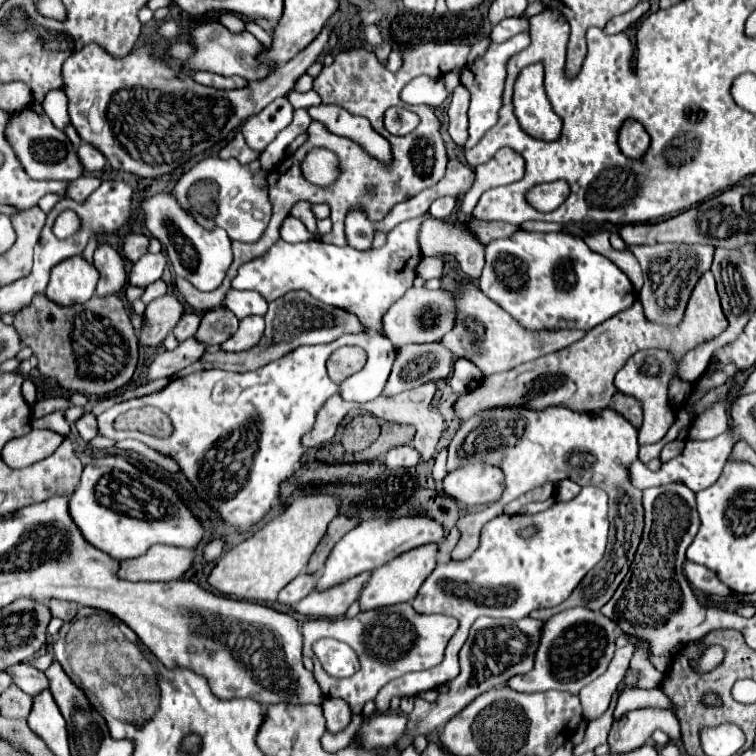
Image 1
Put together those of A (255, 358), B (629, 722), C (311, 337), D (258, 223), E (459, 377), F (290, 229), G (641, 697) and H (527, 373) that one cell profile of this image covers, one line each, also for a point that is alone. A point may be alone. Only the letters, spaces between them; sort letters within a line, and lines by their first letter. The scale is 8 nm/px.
A C
B
D
E
F
G
H

